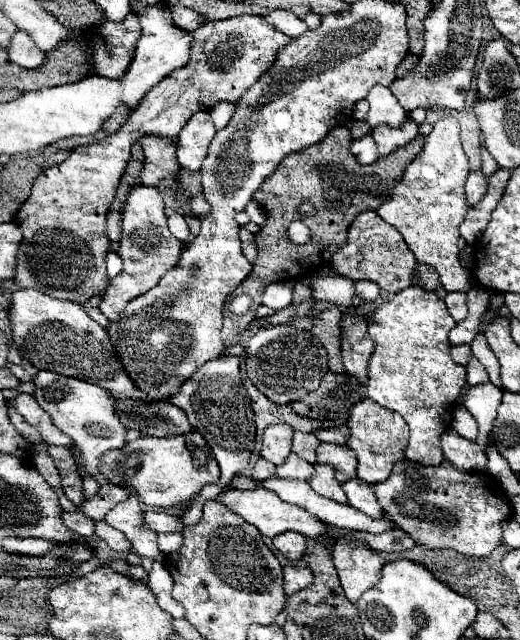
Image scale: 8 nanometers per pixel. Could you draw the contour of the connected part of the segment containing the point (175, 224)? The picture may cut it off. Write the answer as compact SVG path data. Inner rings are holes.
M174 213L172 217L168 217L168 229L180 241L186 241L186 237L190 237L190 229L184 221L184 215L180 215L180 213Z

